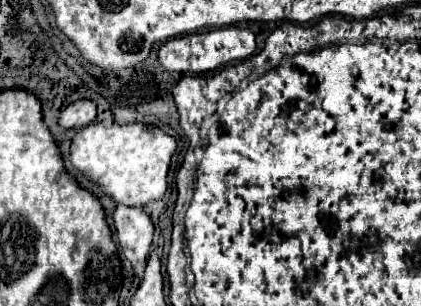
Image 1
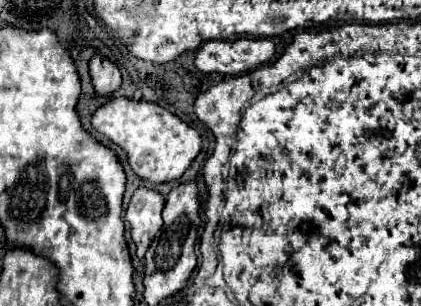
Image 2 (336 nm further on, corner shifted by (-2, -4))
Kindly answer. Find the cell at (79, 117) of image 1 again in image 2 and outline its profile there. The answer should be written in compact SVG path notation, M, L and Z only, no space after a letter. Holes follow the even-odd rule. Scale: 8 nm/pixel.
M94 56L90 60L90 76L92 76L94 92L100 98L112 96L120 88L120 82L122 82L120 70L102 56Z

